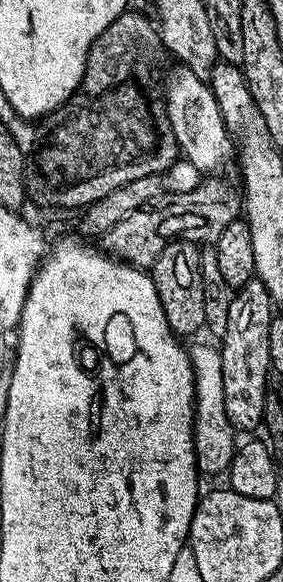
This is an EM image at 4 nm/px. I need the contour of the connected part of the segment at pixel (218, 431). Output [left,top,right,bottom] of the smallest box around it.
[189,343,236,474]

